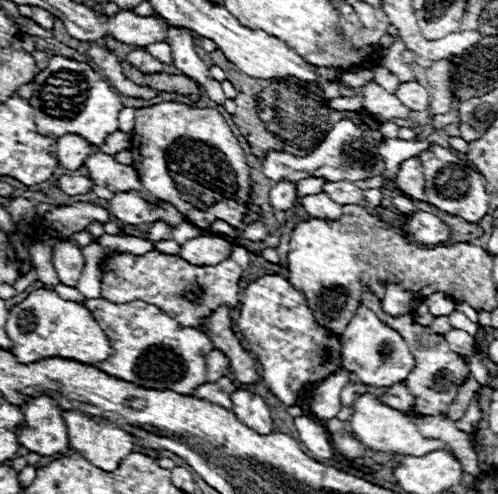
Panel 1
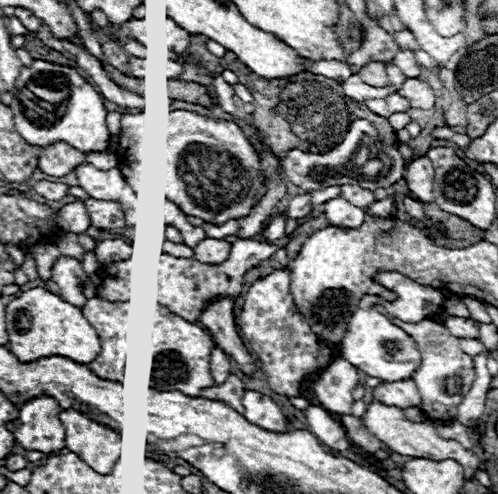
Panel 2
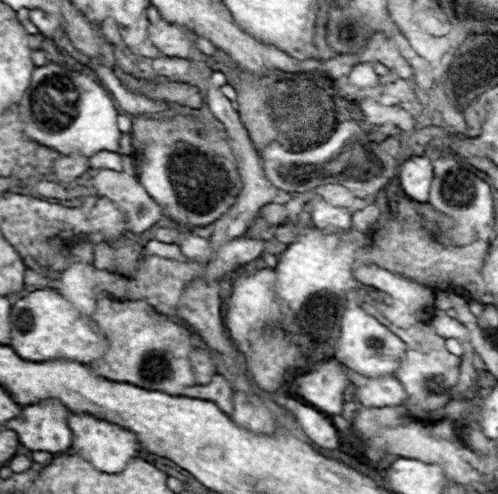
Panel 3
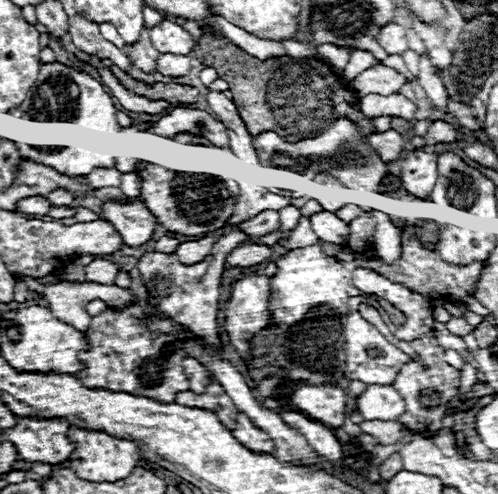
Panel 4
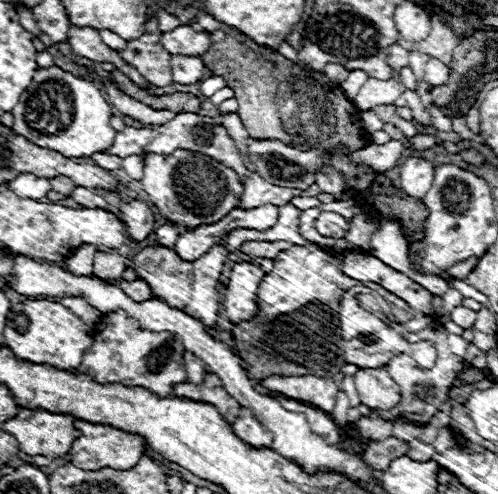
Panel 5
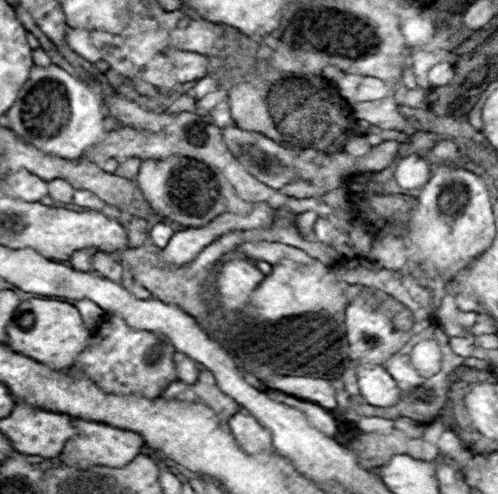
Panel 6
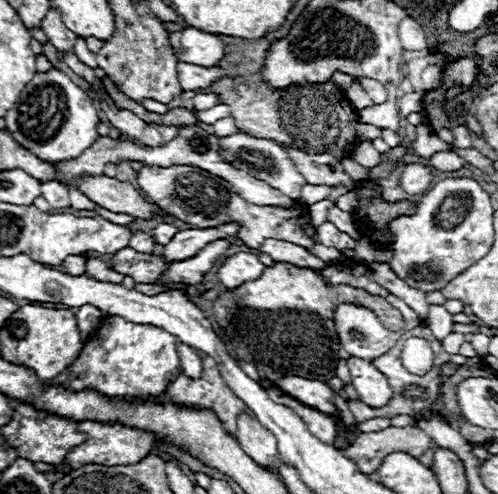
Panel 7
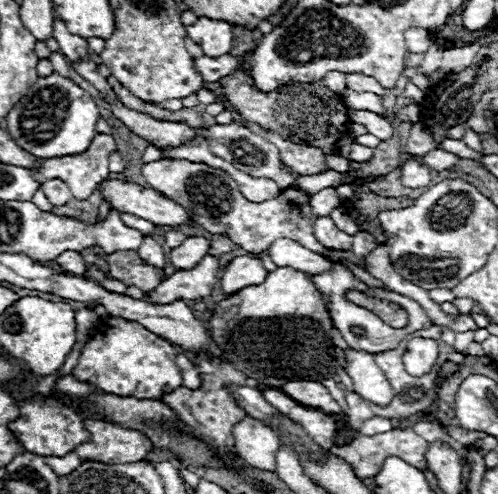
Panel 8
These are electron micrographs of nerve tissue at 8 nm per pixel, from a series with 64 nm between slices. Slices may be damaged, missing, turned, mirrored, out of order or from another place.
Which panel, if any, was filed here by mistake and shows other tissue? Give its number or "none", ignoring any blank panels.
none

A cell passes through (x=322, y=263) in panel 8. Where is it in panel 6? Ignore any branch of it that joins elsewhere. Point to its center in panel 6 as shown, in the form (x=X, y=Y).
(x=272, y=253)

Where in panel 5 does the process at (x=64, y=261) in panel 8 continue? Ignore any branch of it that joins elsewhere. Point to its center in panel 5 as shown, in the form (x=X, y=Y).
(x=80, y=262)

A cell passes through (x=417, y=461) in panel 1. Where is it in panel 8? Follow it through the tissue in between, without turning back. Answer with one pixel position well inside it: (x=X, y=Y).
(x=398, y=482)

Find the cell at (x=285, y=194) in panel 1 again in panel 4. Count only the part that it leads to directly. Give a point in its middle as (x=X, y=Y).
(x=266, y=223)

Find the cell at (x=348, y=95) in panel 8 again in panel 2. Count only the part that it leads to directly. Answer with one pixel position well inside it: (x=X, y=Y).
(x=374, y=75)

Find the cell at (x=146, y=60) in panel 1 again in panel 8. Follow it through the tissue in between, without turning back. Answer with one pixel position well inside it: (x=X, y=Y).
(x=317, y=37)

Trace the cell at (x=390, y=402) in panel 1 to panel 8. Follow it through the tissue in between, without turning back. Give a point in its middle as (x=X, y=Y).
(x=370, y=381)

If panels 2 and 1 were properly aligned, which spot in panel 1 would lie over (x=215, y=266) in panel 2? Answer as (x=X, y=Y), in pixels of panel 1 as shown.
(x=205, y=266)

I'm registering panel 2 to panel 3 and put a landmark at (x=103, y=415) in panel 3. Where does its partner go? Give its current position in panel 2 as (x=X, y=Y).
(x=95, y=415)

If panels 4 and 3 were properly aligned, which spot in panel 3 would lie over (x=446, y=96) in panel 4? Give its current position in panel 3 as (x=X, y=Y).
(x=442, y=107)

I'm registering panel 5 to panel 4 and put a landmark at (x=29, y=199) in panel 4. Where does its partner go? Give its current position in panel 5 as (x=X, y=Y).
(x=34, y=180)

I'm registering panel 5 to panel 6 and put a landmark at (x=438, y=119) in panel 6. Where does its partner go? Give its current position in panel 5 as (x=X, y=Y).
(x=437, y=121)

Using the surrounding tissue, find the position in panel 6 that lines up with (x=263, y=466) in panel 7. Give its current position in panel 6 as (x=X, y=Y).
(x=258, y=461)

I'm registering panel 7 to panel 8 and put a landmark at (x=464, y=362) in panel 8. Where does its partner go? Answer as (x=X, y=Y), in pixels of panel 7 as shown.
(x=457, y=362)

